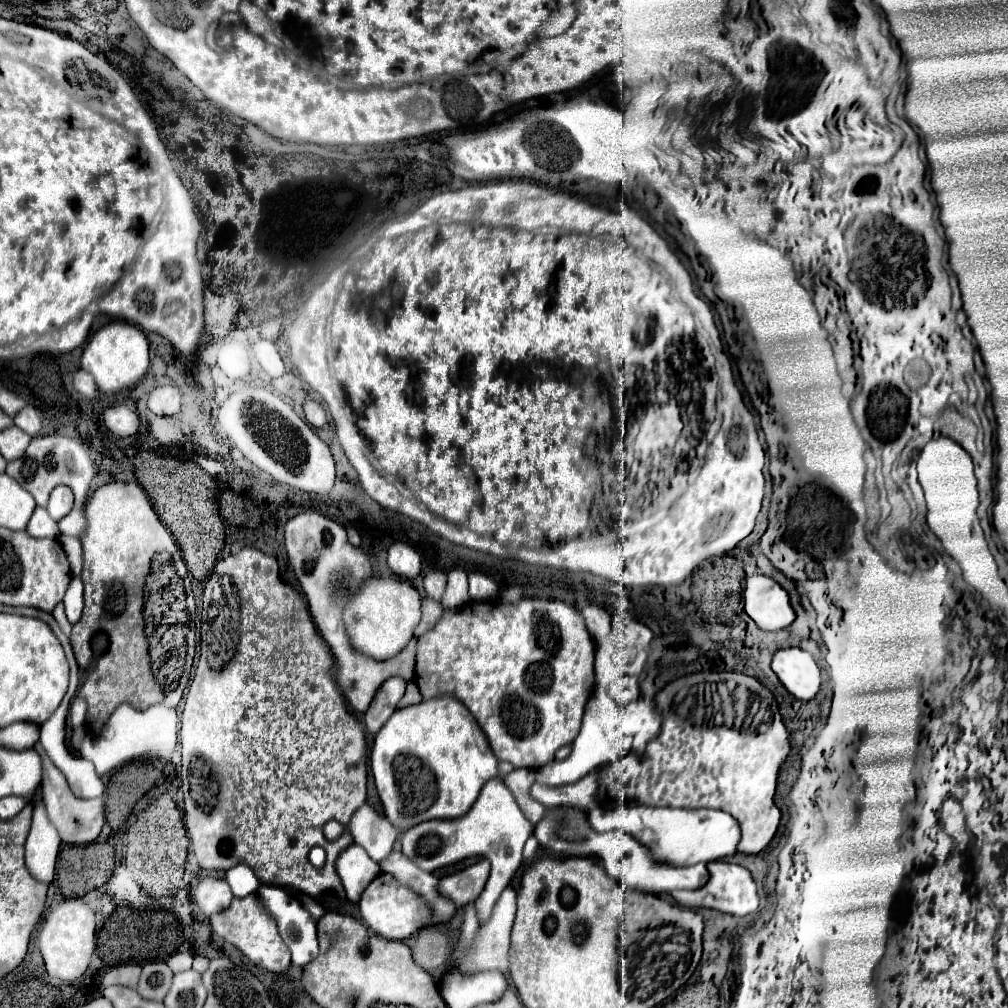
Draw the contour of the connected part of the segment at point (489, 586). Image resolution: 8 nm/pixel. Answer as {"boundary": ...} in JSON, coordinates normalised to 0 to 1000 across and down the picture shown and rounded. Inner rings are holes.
{"boundary":[[[468,567],[464,571],[464,577],[468,595],[488,595],[494,591],[494,579],[476,567]]]}

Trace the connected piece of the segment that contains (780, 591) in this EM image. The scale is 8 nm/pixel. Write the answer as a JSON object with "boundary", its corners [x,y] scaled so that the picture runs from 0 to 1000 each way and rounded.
{"boundary":[[[746,571],[738,581],[740,609],[758,627],[782,623],[790,615],[782,587],[762,571]]]}

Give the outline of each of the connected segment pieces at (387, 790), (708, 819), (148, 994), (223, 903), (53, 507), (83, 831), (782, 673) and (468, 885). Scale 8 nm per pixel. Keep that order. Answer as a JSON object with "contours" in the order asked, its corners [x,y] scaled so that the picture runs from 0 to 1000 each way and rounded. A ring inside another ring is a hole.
{"contours":[[[[448,690],[393,704],[373,728],[367,748],[381,810],[395,823],[431,812],[460,810],[474,792],[476,782],[494,770],[492,758],[492,750],[486,744],[478,746],[472,738],[468,708]]],[[[613,800],[605,804],[605,823],[617,823],[623,829],[631,831],[637,839],[643,839],[643,845],[649,847],[651,855],[663,855],[663,859],[688,859],[692,855],[704,855],[718,851],[730,845],[734,831],[732,815],[714,804],[681,804],[681,802],[649,802],[649,800]]],[[[159,952],[155,956],[143,956],[141,968],[139,968],[139,976],[137,976],[137,984],[141,990],[145,992],[155,992],[161,994],[171,978],[171,962],[161,956]]],[[[200,869],[192,881],[192,893],[204,907],[204,911],[210,911],[210,907],[218,907],[218,903],[224,903],[230,891],[232,889],[226,875],[212,869]]],[[[58,482],[50,490],[50,498],[48,498],[46,506],[50,508],[50,512],[56,518],[60,518],[71,506],[71,502],[73,502],[73,490],[71,490],[71,486],[67,482]]],[[[36,736],[34,742],[42,752],[42,794],[48,804],[48,813],[56,819],[62,835],[69,839],[87,839],[95,835],[103,819],[103,794],[101,792],[91,792],[91,794],[75,792],[69,786],[63,768],[56,760],[52,760],[52,754],[48,752],[48,748],[44,748],[44,742],[40,740],[40,736]]],[[[778,643],[768,649],[766,665],[776,681],[792,694],[806,694],[813,685],[813,663],[796,643]]],[[[478,851],[470,859],[464,859],[458,865],[438,871],[437,885],[440,885],[444,891],[448,891],[452,901],[456,901],[464,895],[470,895],[476,889],[476,885],[482,879],[484,867],[486,867],[486,855]]]]}

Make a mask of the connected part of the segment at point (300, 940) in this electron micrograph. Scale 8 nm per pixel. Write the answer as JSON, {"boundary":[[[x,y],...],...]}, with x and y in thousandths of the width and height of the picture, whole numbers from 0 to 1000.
{"boundary":[[[260,877],[256,889],[260,891],[262,901],[272,907],[276,925],[290,944],[290,956],[302,960],[315,948],[312,911],[282,881]]]}

